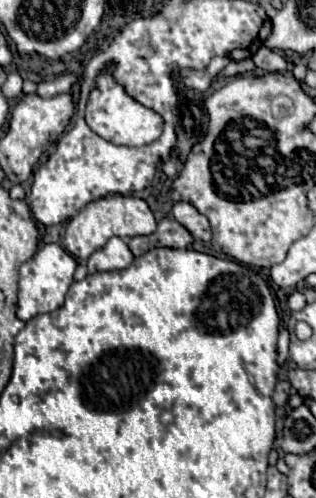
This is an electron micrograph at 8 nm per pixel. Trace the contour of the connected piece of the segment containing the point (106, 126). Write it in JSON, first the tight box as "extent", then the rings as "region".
{"extent":[85,64,163,146],"region":[[[107,64],[95,78],[95,88],[89,94],[87,110],[85,110],[85,122],[93,132],[97,132],[101,138],[113,142],[113,144],[125,144],[125,146],[143,146],[153,142],[161,136],[163,130],[163,118],[145,108],[143,104],[137,104],[125,88],[113,78],[111,66]]]}

